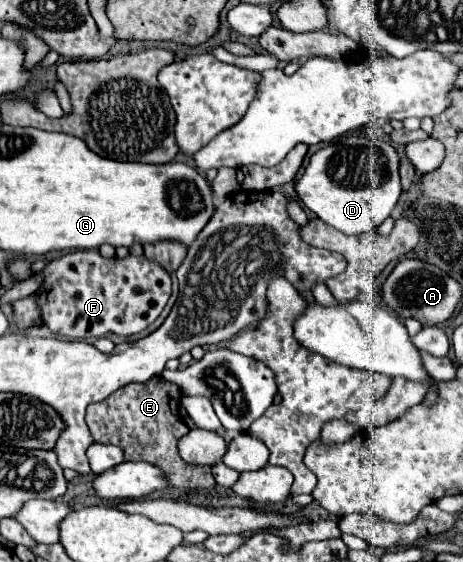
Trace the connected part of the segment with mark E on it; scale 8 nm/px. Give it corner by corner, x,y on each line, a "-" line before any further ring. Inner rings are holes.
162,376
150,378
146,384
126,384
104,402
90,404
86,414
86,424
94,442
120,446
124,458
130,462
152,462
162,468
166,480
174,488
214,488
216,482
208,466
192,466
182,462
176,442
190,432
190,428
180,418
180,388
166,382

